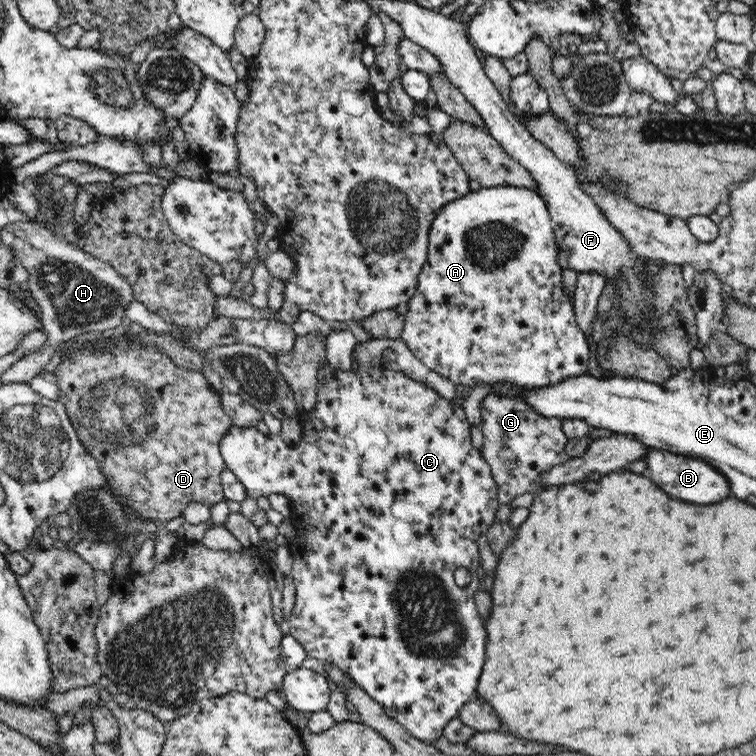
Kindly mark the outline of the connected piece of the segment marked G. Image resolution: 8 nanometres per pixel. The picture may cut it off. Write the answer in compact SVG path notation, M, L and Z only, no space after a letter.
M518 392L513 396L489 394L480 400L480 429L485 438L481 455L490 465L501 504L508 504L528 492L538 494L538 490L546 488L541 484L541 474L570 459L565 453L569 438L562 430L563 421L538 414L526 399L523 392Z

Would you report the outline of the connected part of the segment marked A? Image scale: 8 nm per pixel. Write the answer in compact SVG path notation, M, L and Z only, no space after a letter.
M518 186L482 187L479 191L471 191L467 196L444 205L434 217L429 230L429 246L426 262L418 276L416 292L407 302L405 324L401 340L408 345L416 358L419 358L428 368L450 379L454 384L463 384L468 389L476 384L492 384L502 381L512 383L524 389L545 387L558 384L561 380L580 376L586 373L590 348L586 336L575 319L575 307L572 299L562 289L562 266L558 264L558 245L552 228L549 210L540 194Z

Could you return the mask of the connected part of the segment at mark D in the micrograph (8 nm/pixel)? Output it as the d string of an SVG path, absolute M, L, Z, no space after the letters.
M127 334L122 336L121 339L111 338L111 341L120 342L112 345L109 349L104 350L104 352L88 348L78 351L72 350L58 364L51 378L57 383L60 391L58 400L66 407L66 413L68 413L68 417L72 421L72 427L78 433L78 439L82 441L84 447L90 448L92 456L100 463L100 469L102 469L102 473L108 479L109 491L115 496L115 500L120 499L126 505L130 503L132 509L134 509L134 513L138 515L140 520L154 519L160 521L169 521L182 516L184 508L190 502L202 503L211 507L214 506L214 503L224 500L220 482L221 472L227 468L227 464L221 455L219 444L222 435L234 424L233 420L224 412L219 397L220 393L210 387L210 384L208 384L200 371L184 370L176 366L159 348L145 346L145 344L141 344L140 347L140 345L128 343L128 341L134 341L134 338L127 336Z

